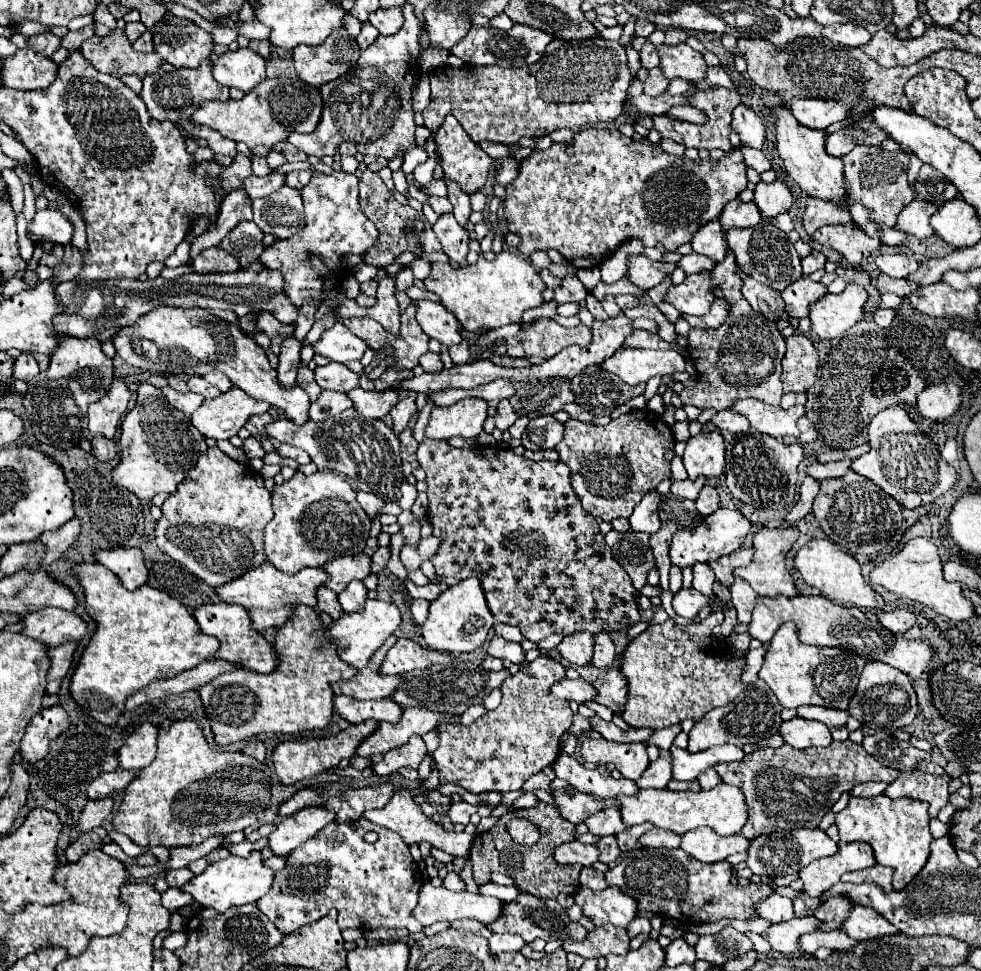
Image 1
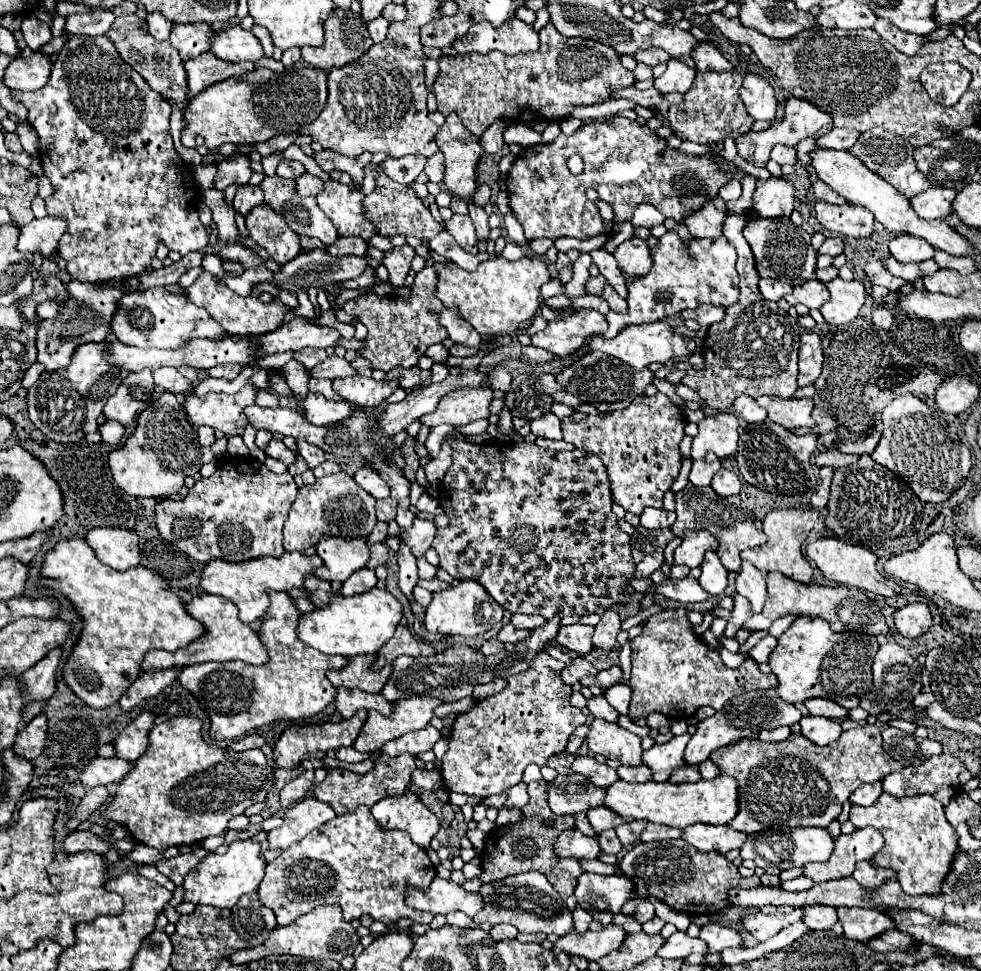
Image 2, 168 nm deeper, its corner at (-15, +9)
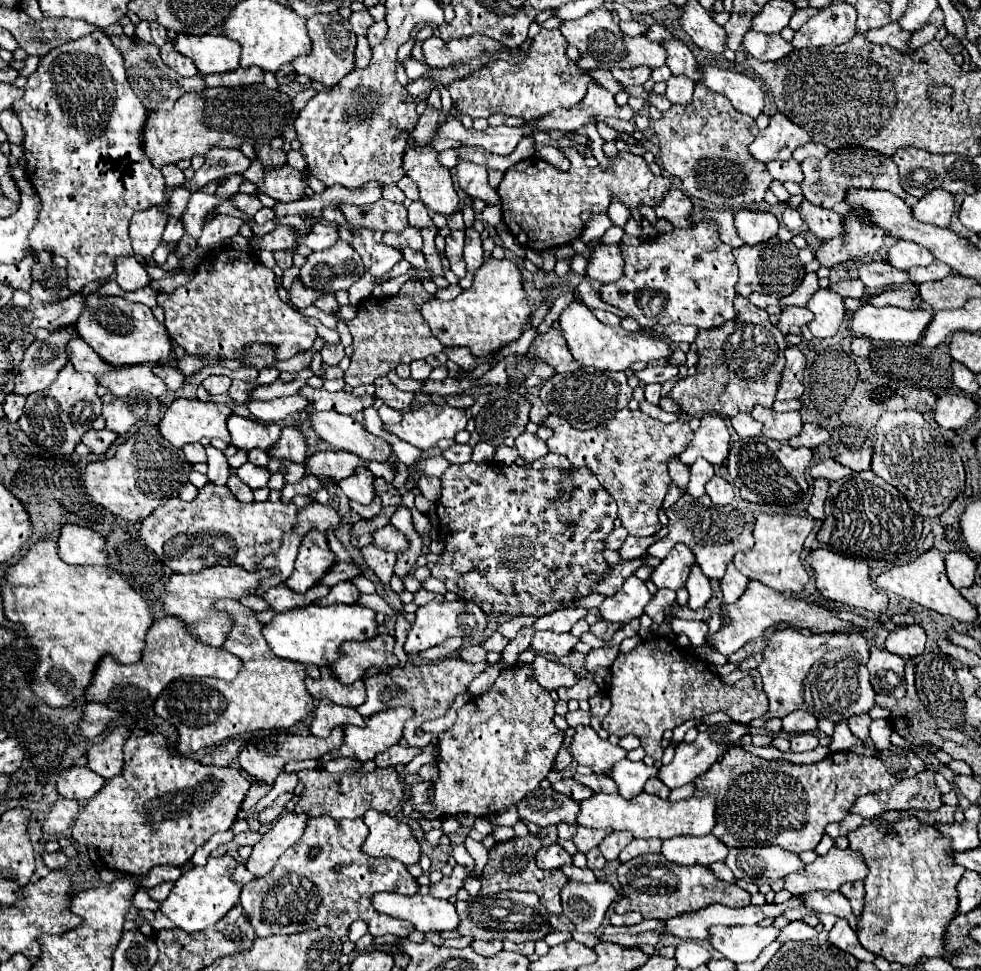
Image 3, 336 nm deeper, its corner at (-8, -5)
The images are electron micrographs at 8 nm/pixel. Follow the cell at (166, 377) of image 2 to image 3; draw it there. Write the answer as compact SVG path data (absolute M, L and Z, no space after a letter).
M124 366L124 368L114 368L106 376L96 376L98 384L108 388L114 396L126 396L130 390L144 390L150 392L152 396L160 398L168 388L166 384L150 372L148 366Z

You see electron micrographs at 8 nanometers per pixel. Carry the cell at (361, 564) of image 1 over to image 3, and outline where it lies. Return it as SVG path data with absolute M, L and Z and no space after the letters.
M308 530L300 542L294 572L284 584L294 592L304 594L318 584L318 580L330 570L334 562L336 558L326 544L326 536L318 530Z

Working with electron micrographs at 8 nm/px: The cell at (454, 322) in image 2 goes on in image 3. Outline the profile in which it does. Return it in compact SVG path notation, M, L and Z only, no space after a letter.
M444 348L444 354L448 356L448 360L458 364L464 372L472 372L476 368L476 360L468 348L448 348L448 350Z

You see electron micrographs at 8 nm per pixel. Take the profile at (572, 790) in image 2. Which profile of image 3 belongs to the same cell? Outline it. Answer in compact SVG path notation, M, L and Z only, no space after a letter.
M536 788L528 792L516 804L516 808L518 808L520 820L526 820L538 826L548 826L558 822L576 824L576 814L580 806L572 798L566 798L564 794L558 794L552 788Z

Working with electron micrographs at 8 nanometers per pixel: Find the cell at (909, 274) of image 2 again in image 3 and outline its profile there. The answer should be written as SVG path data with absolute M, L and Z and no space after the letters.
M866 262L858 268L858 278L864 282L866 288L872 290L888 290L898 288L908 282L908 274L902 270L892 268L886 262Z

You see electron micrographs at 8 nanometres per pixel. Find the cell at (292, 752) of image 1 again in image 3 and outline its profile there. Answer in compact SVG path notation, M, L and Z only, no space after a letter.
M342 728L332 730L328 738L316 738L316 736L296 736L296 734L284 734L284 732L252 732L250 738L246 740L238 764L256 780L264 784L274 784L276 776L284 770L284 766L292 760L308 760L308 758L322 758L328 750L340 748L344 742L344 732Z

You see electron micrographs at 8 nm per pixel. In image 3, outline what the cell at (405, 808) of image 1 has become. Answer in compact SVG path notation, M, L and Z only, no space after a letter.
M368 810L364 814L364 824L370 834L362 844L362 850L370 856L388 856L406 866L416 864L420 858L420 844L416 842L412 830L398 818L390 818L384 812Z

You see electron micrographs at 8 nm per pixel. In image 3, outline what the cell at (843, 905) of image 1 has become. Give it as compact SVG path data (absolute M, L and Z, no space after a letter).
M796 920L796 922L790 922L790 924L788 924L780 934L778 934L776 942L780 942L780 944L786 944L786 942L790 942L790 940L798 942L798 940L814 938L816 934L818 934L818 932L816 932L812 926L804 924L802 920Z

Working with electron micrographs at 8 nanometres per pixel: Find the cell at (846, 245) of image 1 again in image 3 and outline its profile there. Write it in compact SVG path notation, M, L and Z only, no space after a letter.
M804 200L798 206L798 212L802 216L802 220L808 224L808 228L820 238L820 240L828 240L828 238L836 238L840 234L844 234L844 224L840 214L836 214L834 210L828 208L820 208L814 206L812 202Z

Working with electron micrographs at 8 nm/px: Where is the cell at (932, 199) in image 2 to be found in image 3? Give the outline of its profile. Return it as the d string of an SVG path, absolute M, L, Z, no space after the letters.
M936 188L936 190L930 190L924 198L920 198L912 210L914 210L914 216L922 222L928 222L928 224L934 224L938 228L948 228L950 226L950 218L954 214L954 194L942 190L942 188Z

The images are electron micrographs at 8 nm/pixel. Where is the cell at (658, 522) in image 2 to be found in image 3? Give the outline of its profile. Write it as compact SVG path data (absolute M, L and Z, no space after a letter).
M628 536L624 540L624 544L618 548L618 554L620 554L620 560L634 560L634 558L640 558L650 544L654 544L656 538L650 536L650 538L636 538L636 536Z

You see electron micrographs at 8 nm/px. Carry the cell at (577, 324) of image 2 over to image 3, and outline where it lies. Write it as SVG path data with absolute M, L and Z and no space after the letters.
M550 330L548 334L544 336L538 336L532 346L530 346L530 352L544 360L546 364L554 366L556 372L574 372L580 368L580 364L572 358L570 350L568 350L568 344L566 344L566 338L562 334L562 330Z

